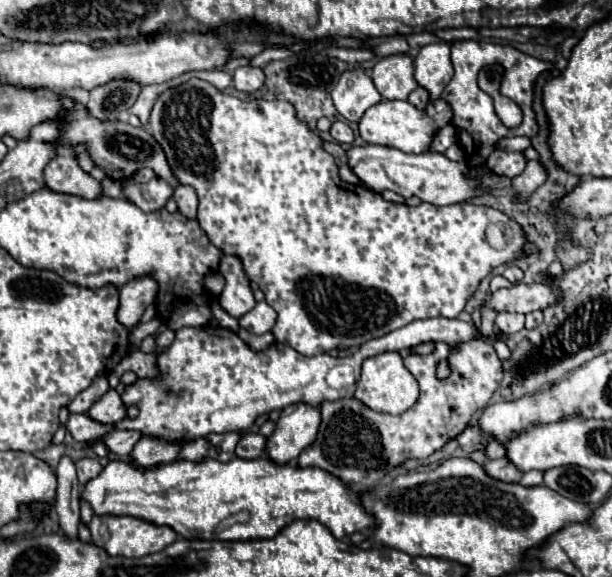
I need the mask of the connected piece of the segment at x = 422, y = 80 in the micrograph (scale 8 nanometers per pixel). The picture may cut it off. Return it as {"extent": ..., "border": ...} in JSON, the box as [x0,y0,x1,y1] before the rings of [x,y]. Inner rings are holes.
{"extent":[415,44,453,98],"border":[[[429,44],[423,46],[415,56],[415,80],[419,86],[429,90],[429,98],[439,98],[443,88],[453,76],[453,66],[449,62],[449,44]]]}

